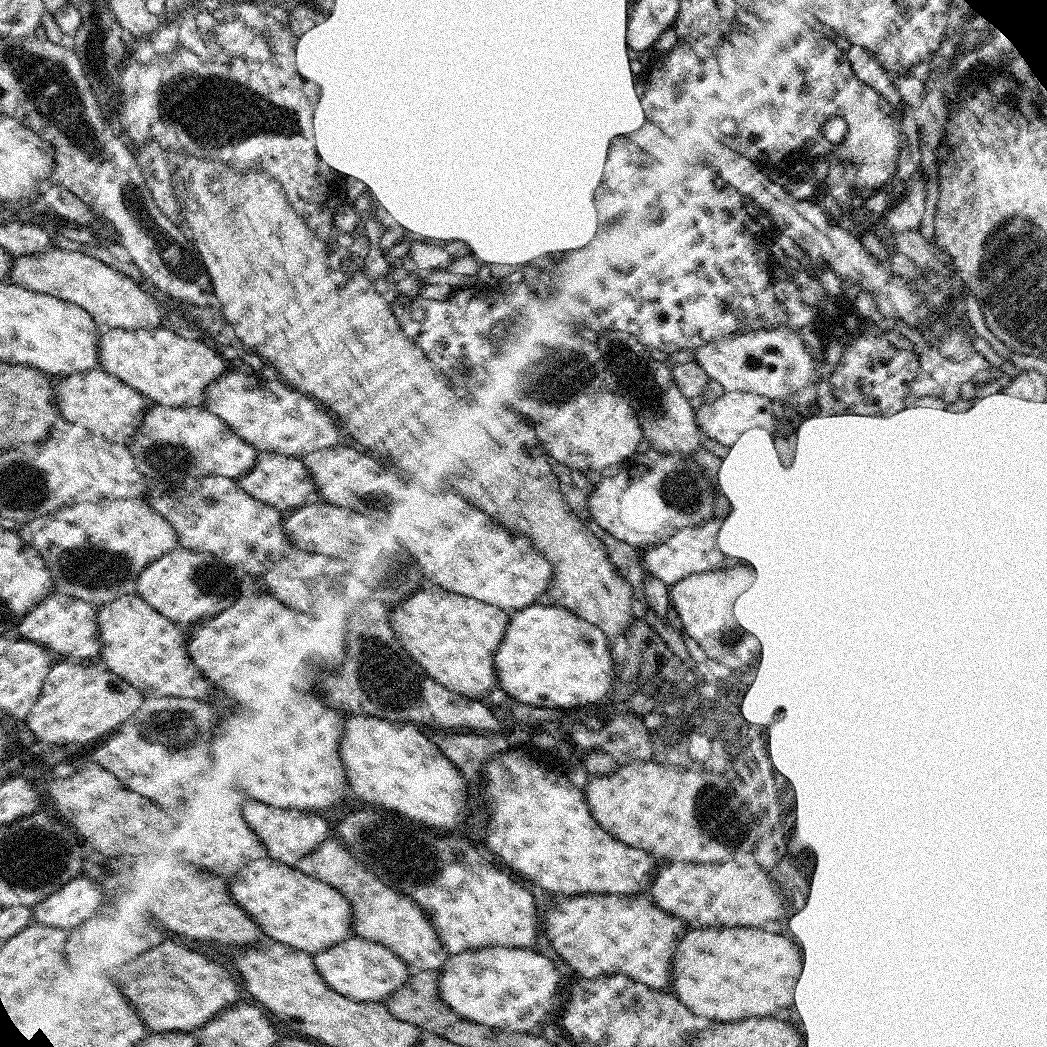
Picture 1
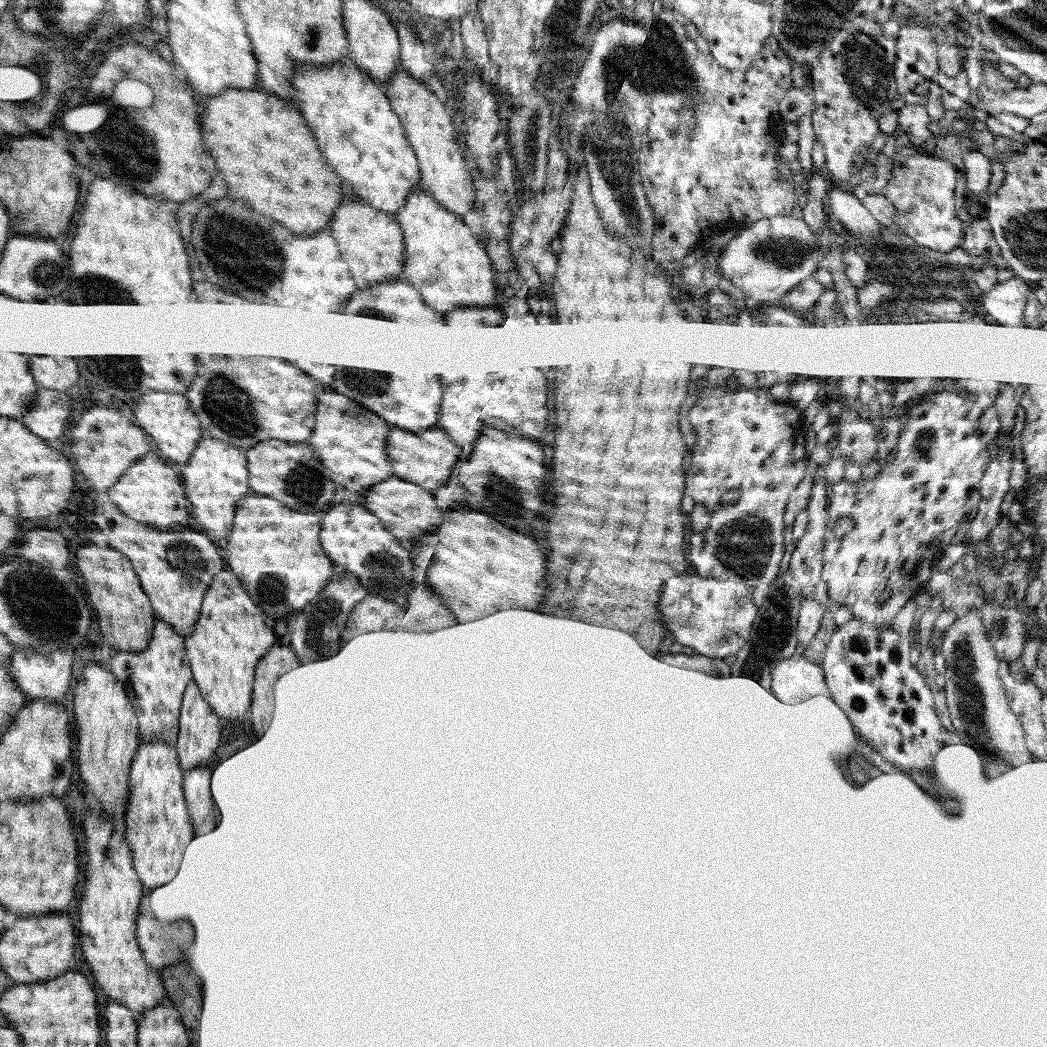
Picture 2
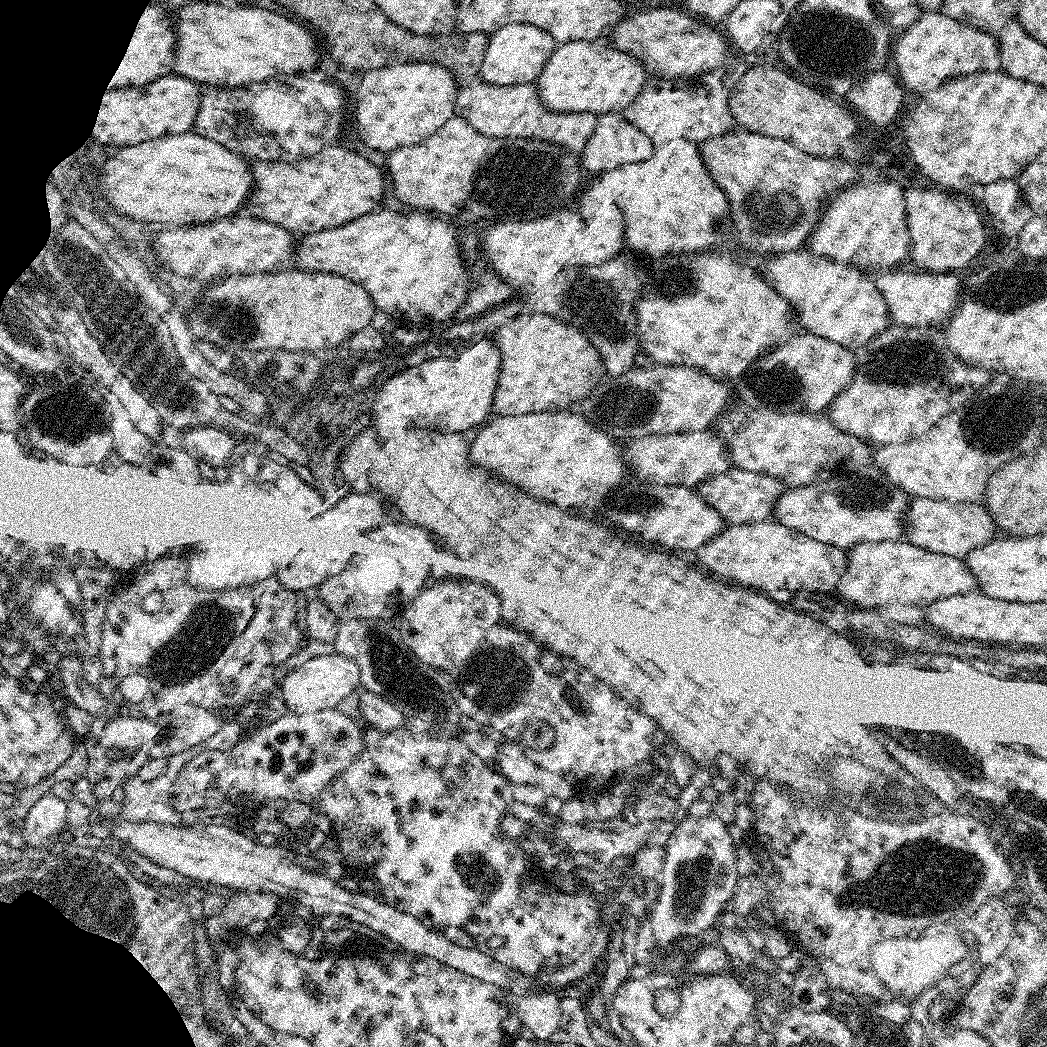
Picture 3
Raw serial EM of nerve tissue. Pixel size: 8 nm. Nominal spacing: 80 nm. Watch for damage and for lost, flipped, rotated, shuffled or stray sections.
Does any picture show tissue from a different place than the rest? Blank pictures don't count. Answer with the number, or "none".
none

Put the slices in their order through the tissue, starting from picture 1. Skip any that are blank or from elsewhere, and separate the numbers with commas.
1, 3, 2

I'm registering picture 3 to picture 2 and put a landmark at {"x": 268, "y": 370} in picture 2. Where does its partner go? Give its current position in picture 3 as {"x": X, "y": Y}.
{"x": 928, "y": 412}

